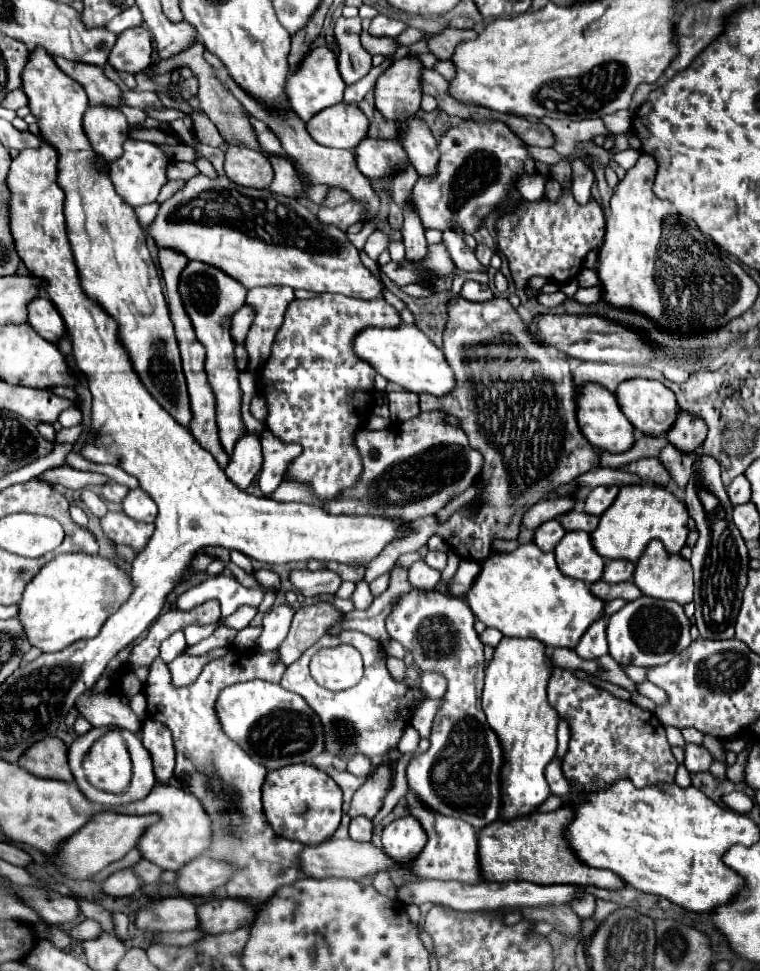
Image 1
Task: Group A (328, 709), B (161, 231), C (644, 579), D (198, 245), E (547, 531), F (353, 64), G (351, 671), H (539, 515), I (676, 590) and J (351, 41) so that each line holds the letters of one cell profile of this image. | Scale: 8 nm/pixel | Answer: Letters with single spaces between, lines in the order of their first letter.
A
B D
C I
E
F J
G
H

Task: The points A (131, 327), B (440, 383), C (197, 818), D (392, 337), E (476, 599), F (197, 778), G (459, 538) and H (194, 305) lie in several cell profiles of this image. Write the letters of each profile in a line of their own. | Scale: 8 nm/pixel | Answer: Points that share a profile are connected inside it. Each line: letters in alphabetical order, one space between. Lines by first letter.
A
B D
C
E
F
G
H

